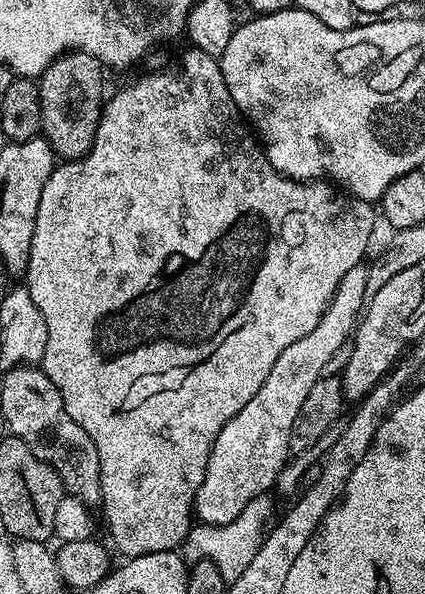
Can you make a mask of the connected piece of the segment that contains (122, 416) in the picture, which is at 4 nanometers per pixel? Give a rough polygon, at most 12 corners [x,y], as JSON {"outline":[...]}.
{"outline":[[189,48],[54,165],[40,369],[126,559],[366,261]]}

